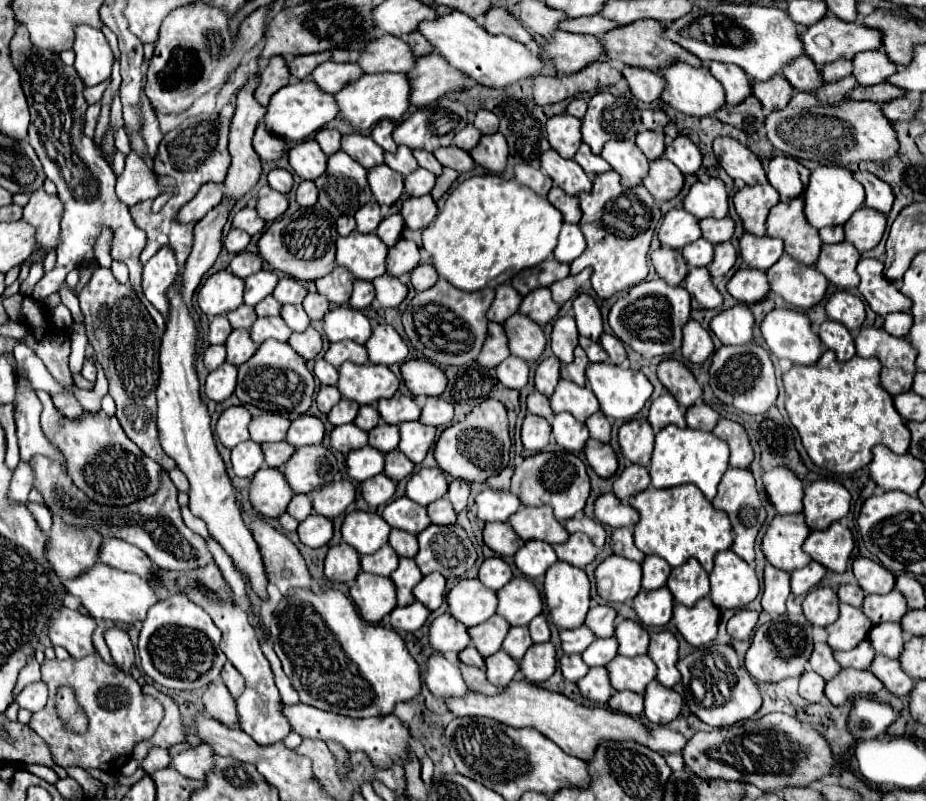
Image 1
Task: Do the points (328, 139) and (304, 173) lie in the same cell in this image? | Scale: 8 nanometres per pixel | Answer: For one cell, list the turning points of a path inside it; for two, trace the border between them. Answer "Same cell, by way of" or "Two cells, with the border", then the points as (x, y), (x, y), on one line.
Two cells, with the border (314, 139), (319, 143), (321, 150), (323, 150), (323, 152), (328, 157)

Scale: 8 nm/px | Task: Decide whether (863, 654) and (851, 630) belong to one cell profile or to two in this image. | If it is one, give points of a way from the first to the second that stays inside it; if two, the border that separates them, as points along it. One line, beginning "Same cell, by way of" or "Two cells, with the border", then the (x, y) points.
Two cells, with the border (834, 651), (853, 650), (853, 648), (856, 648), (861, 642), (863, 642), (863, 640), (868, 639)

